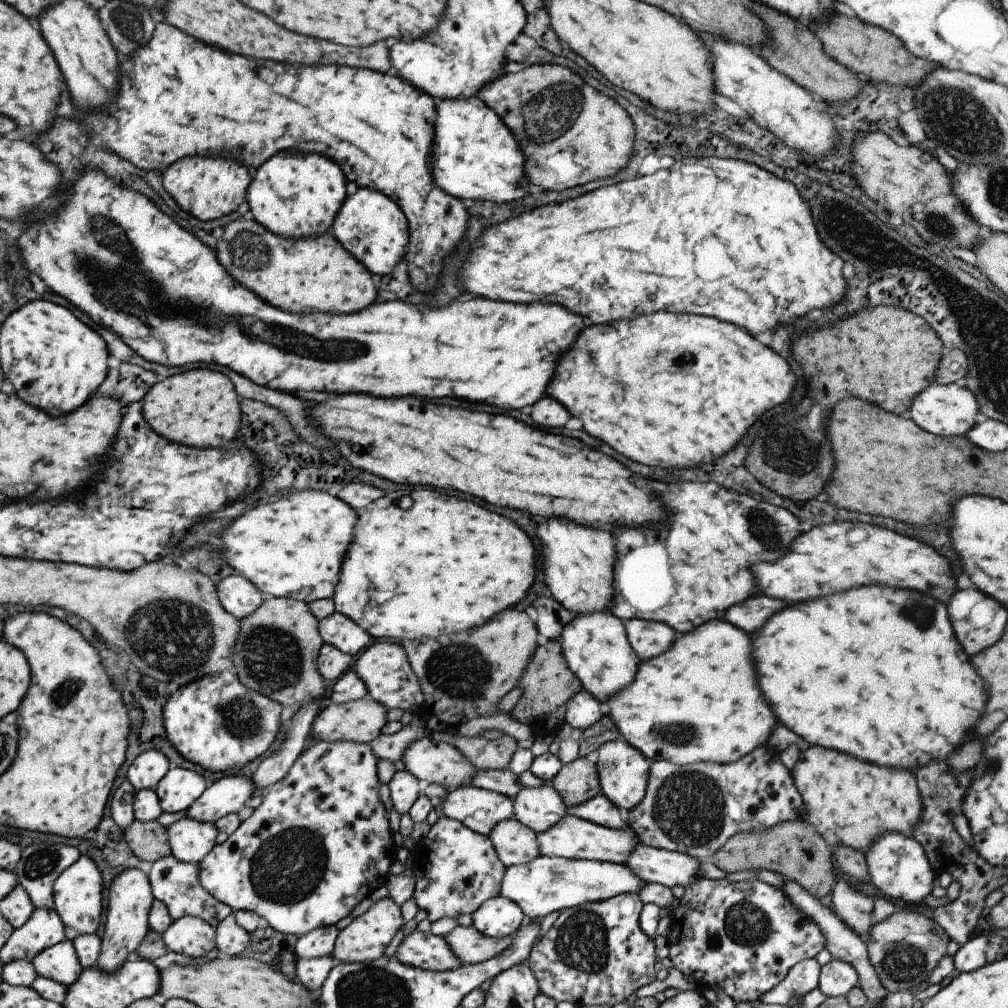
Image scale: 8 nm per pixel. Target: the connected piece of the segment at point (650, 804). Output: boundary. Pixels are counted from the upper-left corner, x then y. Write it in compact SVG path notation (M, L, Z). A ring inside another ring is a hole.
M763 745L757 746L749 754L741 756L737 762L731 764L694 762L676 765L666 760L653 761L649 767L647 786L641 802L635 808L624 812L624 817L626 824L635 832L639 843L653 848L681 852L700 862L709 862L711 856L733 834L745 830L763 832L787 820L803 821L807 818L807 810L793 784L790 770L779 762L775 750Z

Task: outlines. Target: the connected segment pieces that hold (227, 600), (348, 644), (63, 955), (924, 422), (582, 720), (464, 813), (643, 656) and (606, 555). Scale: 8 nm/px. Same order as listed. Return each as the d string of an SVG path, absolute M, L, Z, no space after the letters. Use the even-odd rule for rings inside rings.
M235 572L219 580L215 592L223 610L236 619L253 614L265 598L247 578Z
M341 613L330 614L318 621L318 633L323 643L352 657L373 642L367 632L363 632L355 622Z
M63 941L45 948L31 960L37 975L50 978L63 986L71 986L83 968L73 948L72 941Z
M955 383L946 385L931 384L923 392L919 392L909 410L907 416L925 432L942 437L965 437L965 434L975 424L973 418L979 413L979 404L975 396L965 387L957 387Z
M582 688L581 692L567 700L564 723L578 733L595 724L601 718L602 711L602 704Z
M461 786L441 800L441 816L457 820L469 830L489 836L495 824L513 817L513 799L472 786Z
M625 619L623 628L627 634L627 642L641 661L659 656L669 650L675 642L677 634L667 624L645 619Z
M535 516L535 534L541 544L541 570L549 596L575 615L607 613L613 602L613 560L615 548L611 534L601 528L579 526L567 518Z

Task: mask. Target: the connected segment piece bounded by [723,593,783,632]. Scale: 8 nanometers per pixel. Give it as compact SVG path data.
M758 593L727 608L723 619L737 628L743 628L745 632L753 632L753 630L761 628L761 624L779 608L783 608L783 602L765 598L765 595Z

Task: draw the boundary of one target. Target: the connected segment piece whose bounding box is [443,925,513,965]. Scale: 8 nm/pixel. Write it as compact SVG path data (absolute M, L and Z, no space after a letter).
M457 925L451 934L443 936L443 940L449 946L449 950L457 956L457 960L466 965L480 963L497 956L499 952L503 952L511 944L513 934L494 939L489 936L482 936L481 932L477 932L471 926Z

